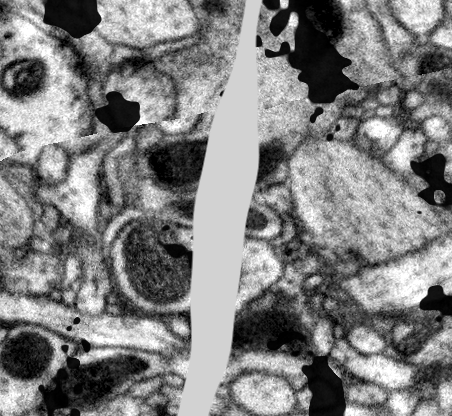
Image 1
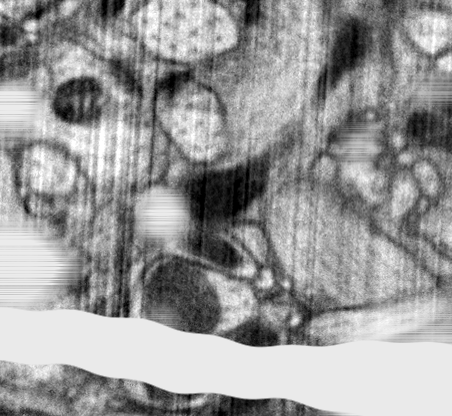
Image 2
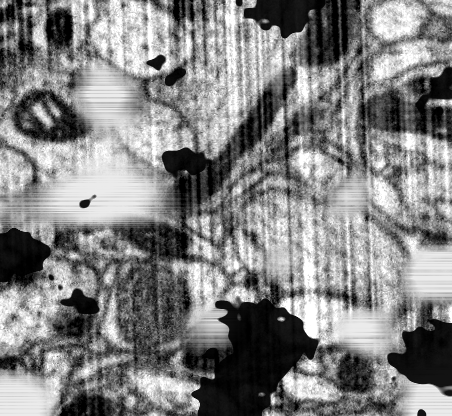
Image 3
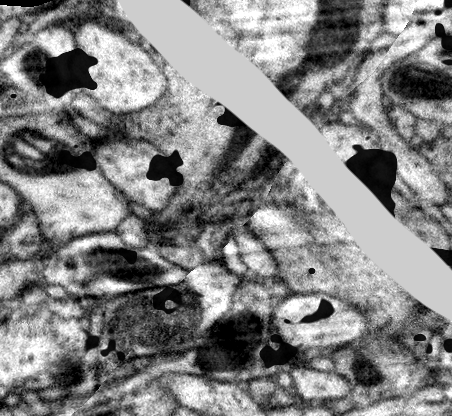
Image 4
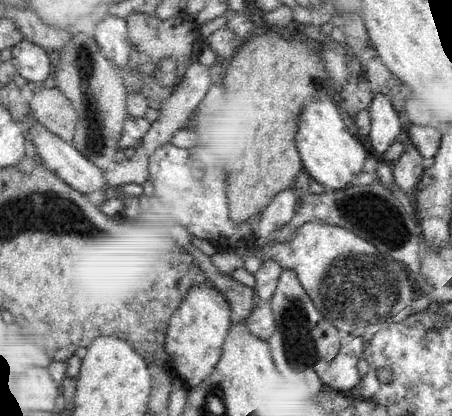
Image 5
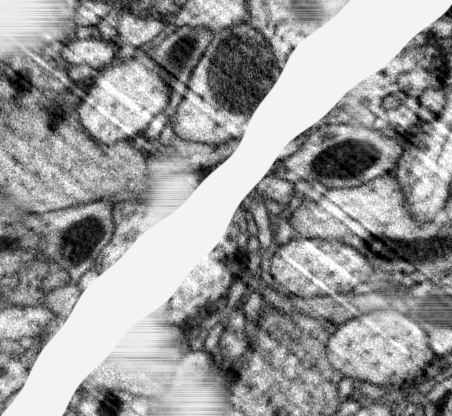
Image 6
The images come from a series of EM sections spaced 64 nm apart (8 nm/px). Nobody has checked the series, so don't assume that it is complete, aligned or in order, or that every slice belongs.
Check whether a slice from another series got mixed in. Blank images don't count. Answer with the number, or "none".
none

